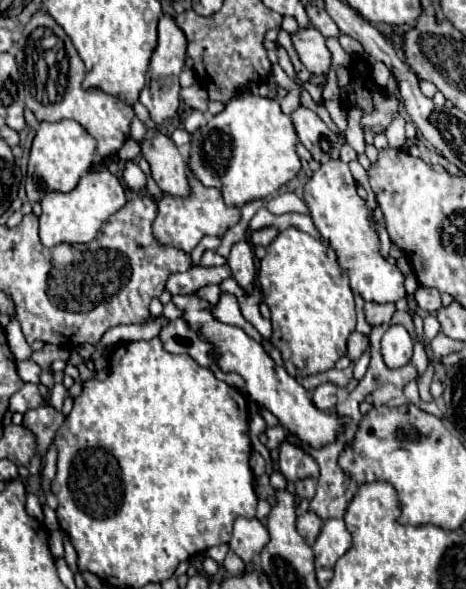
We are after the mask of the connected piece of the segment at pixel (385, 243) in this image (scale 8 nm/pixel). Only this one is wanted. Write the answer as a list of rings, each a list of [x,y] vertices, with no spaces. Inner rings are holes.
[[[375,218],[373,223],[380,237],[380,253],[383,257],[386,258],[389,256],[389,250],[392,245],[392,242],[386,229],[383,226],[381,226]]]

